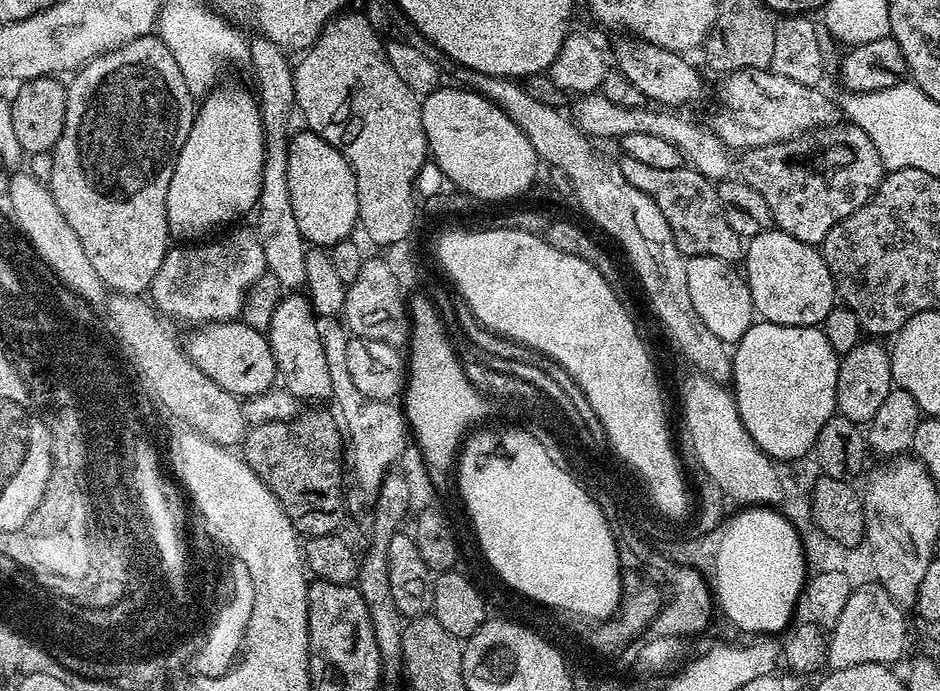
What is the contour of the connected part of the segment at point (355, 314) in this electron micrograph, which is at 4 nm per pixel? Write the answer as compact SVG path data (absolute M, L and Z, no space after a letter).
M384 258L365 259L358 276L352 284L347 285L342 320L353 337L389 343L399 350L407 345L410 335L410 317L406 292L401 288L398 279L394 278L394 273Z

